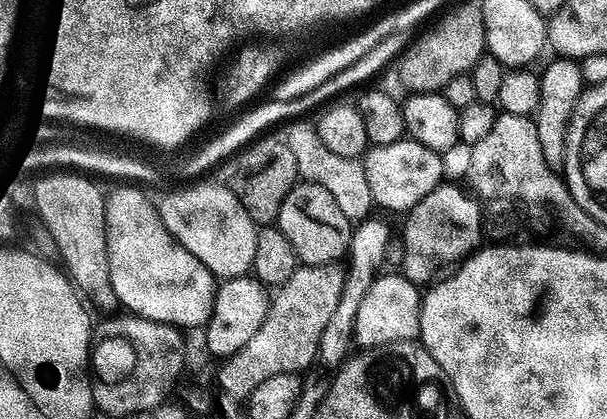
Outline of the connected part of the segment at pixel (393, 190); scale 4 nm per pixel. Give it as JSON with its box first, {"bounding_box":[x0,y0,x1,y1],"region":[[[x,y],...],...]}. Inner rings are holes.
{"bounding_box":[362,139,444,213],"region":[[[410,139],[388,145],[371,145],[362,162],[365,179],[369,179],[372,202],[378,208],[380,205],[381,208],[392,209],[395,213],[409,211],[444,180],[443,161],[444,158],[440,154]]]}

